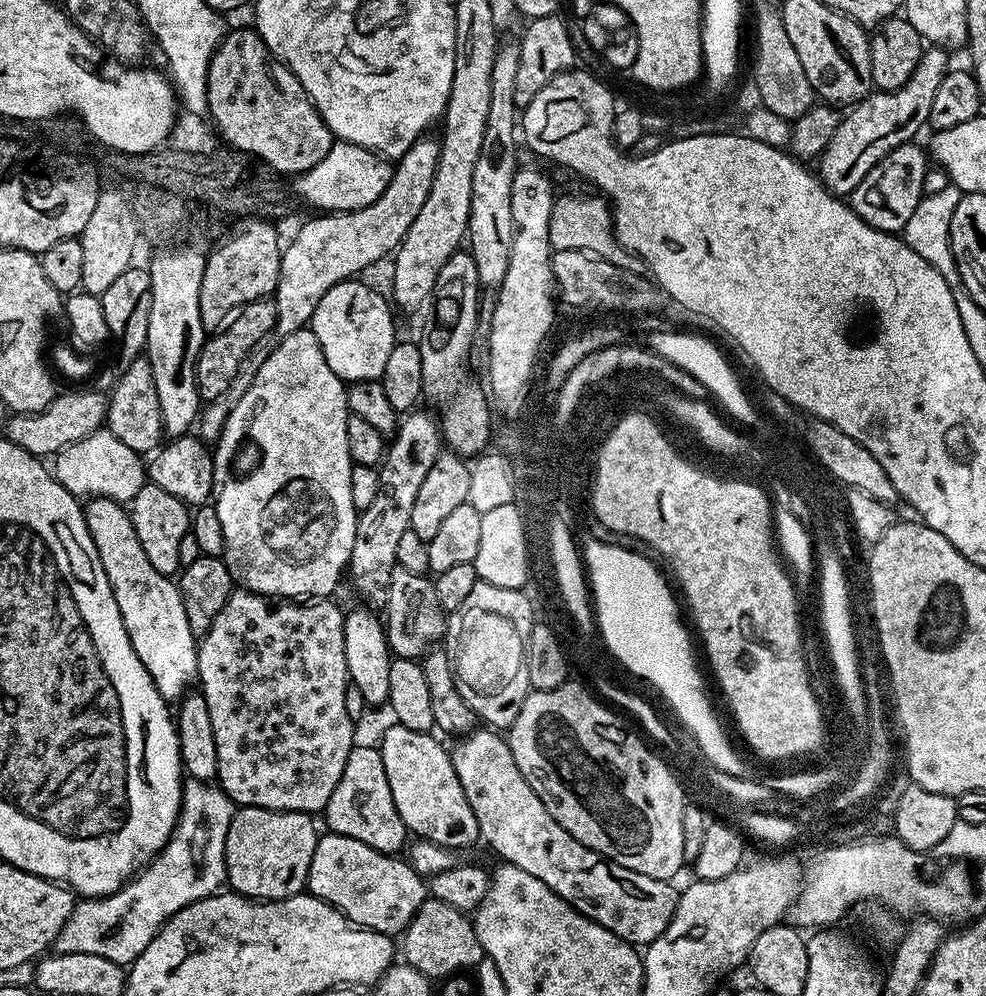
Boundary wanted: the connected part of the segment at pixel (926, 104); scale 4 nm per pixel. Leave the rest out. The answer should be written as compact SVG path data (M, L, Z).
M929 47L922 55L914 74L893 92L873 91L851 109L852 112L841 119L830 146L818 157L818 175L824 187L833 196L848 198L853 190L864 179L866 174L875 168L875 164L895 147L917 139L920 127L928 124L930 106L934 94L942 82L945 72L949 71L949 53L943 47Z

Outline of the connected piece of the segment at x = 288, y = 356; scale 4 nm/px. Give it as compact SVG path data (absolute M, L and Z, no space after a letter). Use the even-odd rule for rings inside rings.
M305 326L294 334L283 337L277 348L268 353L266 362L258 370L254 382L238 398L238 402L230 410L220 436L214 442L212 461L214 462L214 486L212 494L218 510L218 518L222 522L222 538L224 539L223 562L230 570L233 585L260 596L269 598L328 598L340 584L340 575L345 575L350 554L354 550L354 534L358 509L354 506L354 498L350 498L350 474L352 459L350 458L350 442L346 442L346 422L350 415L348 410L348 389L345 381L330 370L330 362L326 362L326 354L322 354L322 346L311 327Z

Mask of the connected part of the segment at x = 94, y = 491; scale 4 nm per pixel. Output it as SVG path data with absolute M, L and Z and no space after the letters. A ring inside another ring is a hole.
M107 430L95 432L66 446L56 453L54 463L56 480L77 498L105 496L111 500L131 502L146 483L146 464L141 453L118 442L118 438L114 438L114 434Z

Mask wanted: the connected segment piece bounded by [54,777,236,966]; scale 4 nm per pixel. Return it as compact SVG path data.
M187 777L183 781L183 785L184 788L180 803L180 816L176 820L175 830L172 832L171 838L169 838L166 847L159 852L151 863L145 865L144 868L142 868L140 872L132 878L132 880L127 881L118 891L106 897L81 899L79 903L77 903L76 909L72 912L71 918L66 922L66 926L64 926L58 934L58 938L54 945L56 952L65 952L66 954L99 954L101 958L109 958L109 960L115 962L115 964L121 966L131 965L131 963L140 956L142 950L150 944L173 914L180 912L186 907L186 905L190 905L198 900L204 900L205 897L213 895L219 891L219 888L227 879L225 874L225 842L226 834L229 833L230 822L233 821L233 814L236 811L236 805L227 795L225 795L222 788L211 784L209 781Z

